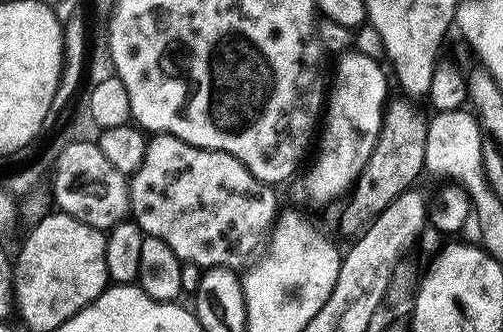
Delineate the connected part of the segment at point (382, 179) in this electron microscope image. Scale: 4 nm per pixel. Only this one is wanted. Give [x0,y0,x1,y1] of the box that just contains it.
[337,98,426,237]

